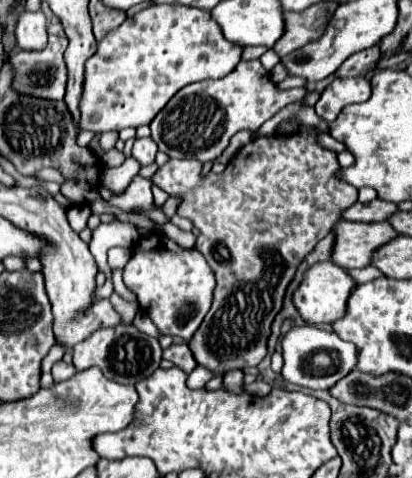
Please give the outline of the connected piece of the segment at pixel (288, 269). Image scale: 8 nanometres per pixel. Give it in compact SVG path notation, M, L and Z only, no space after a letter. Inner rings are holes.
M306 130L298 134L256 136L234 154L226 170L218 176L210 172L200 178L202 162L196 160L168 160L156 170L152 182L168 194L182 196L178 214L190 218L200 230L196 248L216 274L212 308L188 342L198 366L208 368L214 376L224 376L230 370L258 366L268 354L270 326L282 310L286 288L300 262L308 252L312 252L316 242L334 228L334 224L342 218L342 212L358 199L356 188L336 180L338 168L336 152L320 146L314 130Z

